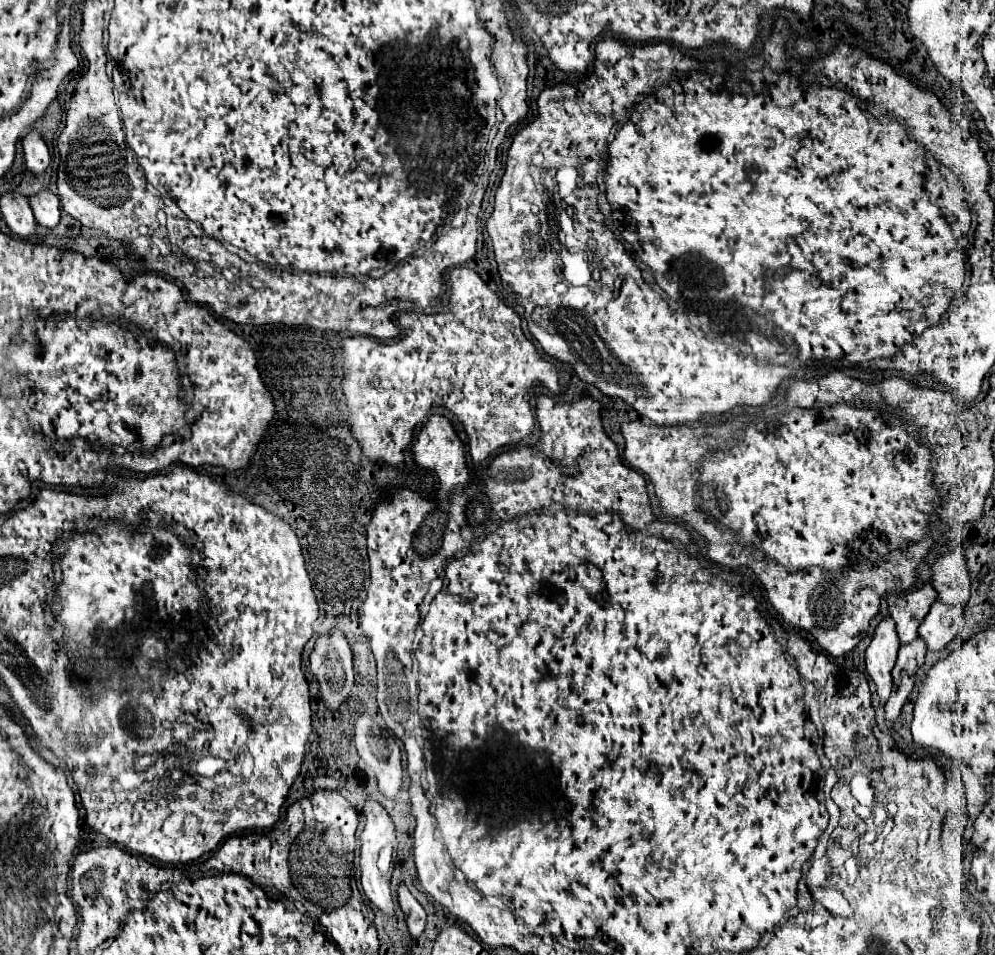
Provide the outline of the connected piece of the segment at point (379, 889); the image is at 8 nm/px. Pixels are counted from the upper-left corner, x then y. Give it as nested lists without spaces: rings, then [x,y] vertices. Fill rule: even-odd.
[[[367,797],[365,807],[363,807],[363,815],[365,815],[365,827],[361,831],[361,857],[359,857],[359,865],[361,865],[361,885],[365,891],[365,897],[377,905],[381,911],[389,911],[393,913],[393,895],[391,895],[391,887],[389,887],[389,879],[393,873],[393,855],[395,855],[395,825],[389,817],[389,813],[385,811],[385,807]]]

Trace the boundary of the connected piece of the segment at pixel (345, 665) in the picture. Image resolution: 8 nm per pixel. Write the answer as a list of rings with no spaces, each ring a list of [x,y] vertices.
[[[331,629],[317,637],[311,651],[311,671],[321,685],[321,699],[327,709],[337,711],[353,689],[353,653],[347,637],[339,629]]]

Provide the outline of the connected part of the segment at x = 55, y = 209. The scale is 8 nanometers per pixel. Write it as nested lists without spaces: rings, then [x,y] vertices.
[[[39,191],[35,195],[29,197],[29,203],[31,203],[31,209],[35,213],[35,221],[47,229],[53,229],[57,227],[59,223],[59,197],[51,191]]]

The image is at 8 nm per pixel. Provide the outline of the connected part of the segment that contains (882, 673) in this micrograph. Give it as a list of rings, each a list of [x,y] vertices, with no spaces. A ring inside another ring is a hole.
[[[885,617],[867,647],[865,661],[867,661],[867,673],[877,685],[877,693],[881,703],[885,703],[891,695],[891,669],[895,667],[897,651],[899,651],[899,635],[895,631],[895,621],[891,617]]]

